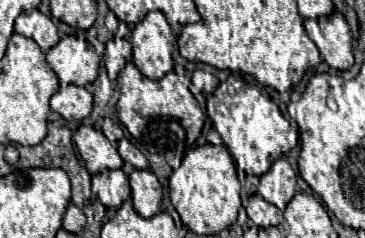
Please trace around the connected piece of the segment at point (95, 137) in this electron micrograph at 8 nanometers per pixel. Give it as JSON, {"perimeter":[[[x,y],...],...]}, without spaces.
{"perimeter":[[[83,125],[75,131],[73,141],[91,175],[101,173],[105,169],[121,169],[123,159],[119,157],[117,149],[107,141],[103,131]]]}

